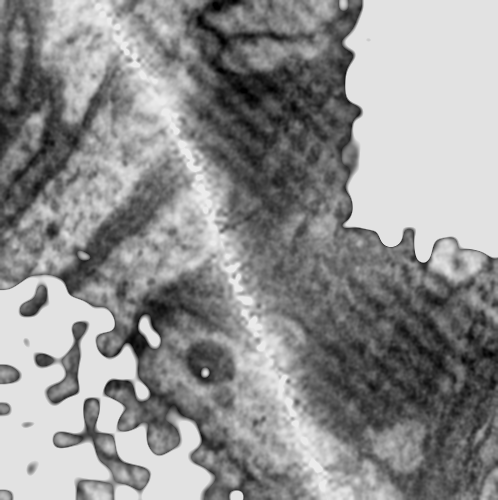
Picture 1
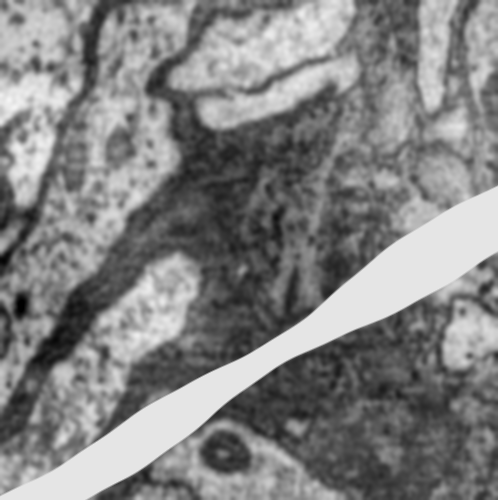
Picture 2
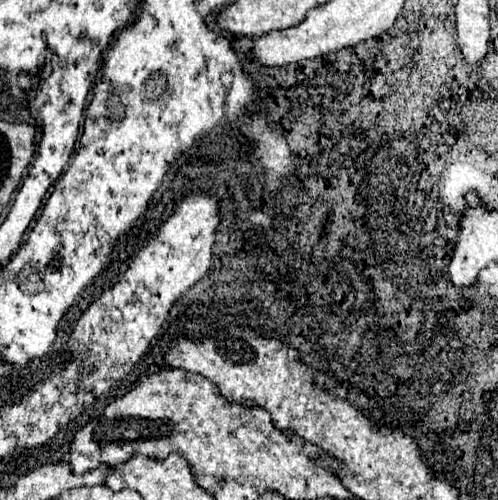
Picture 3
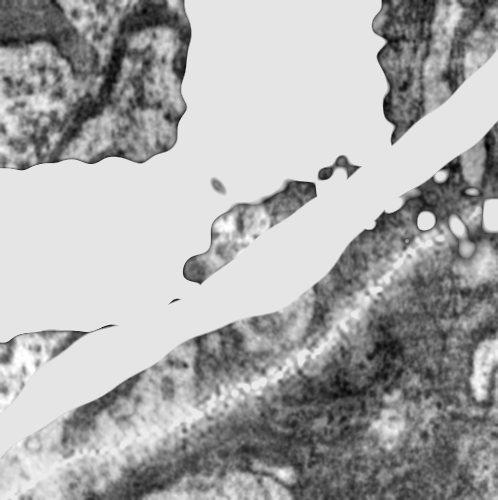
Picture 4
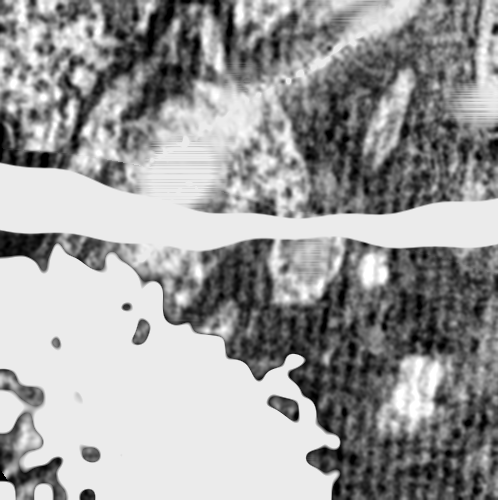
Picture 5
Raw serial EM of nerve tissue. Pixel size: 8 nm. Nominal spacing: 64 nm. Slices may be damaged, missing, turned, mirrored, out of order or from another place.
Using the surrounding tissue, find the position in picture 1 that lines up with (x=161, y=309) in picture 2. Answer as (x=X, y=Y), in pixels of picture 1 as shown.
(x=183, y=245)

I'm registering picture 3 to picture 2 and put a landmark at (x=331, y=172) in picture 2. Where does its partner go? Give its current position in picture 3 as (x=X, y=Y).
(x=373, y=117)

